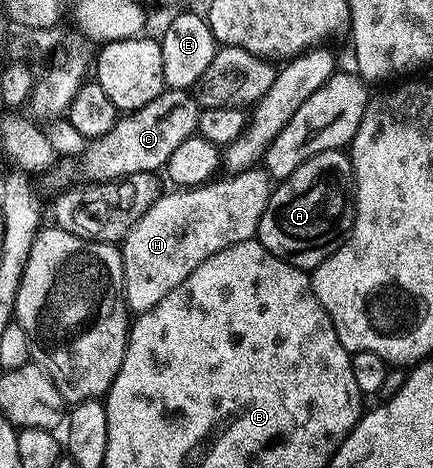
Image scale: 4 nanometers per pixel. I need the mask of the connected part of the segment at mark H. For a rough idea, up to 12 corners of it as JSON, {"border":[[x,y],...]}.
{"border":[[258,168],[161,193],[119,252],[129,311],[257,237]]}

